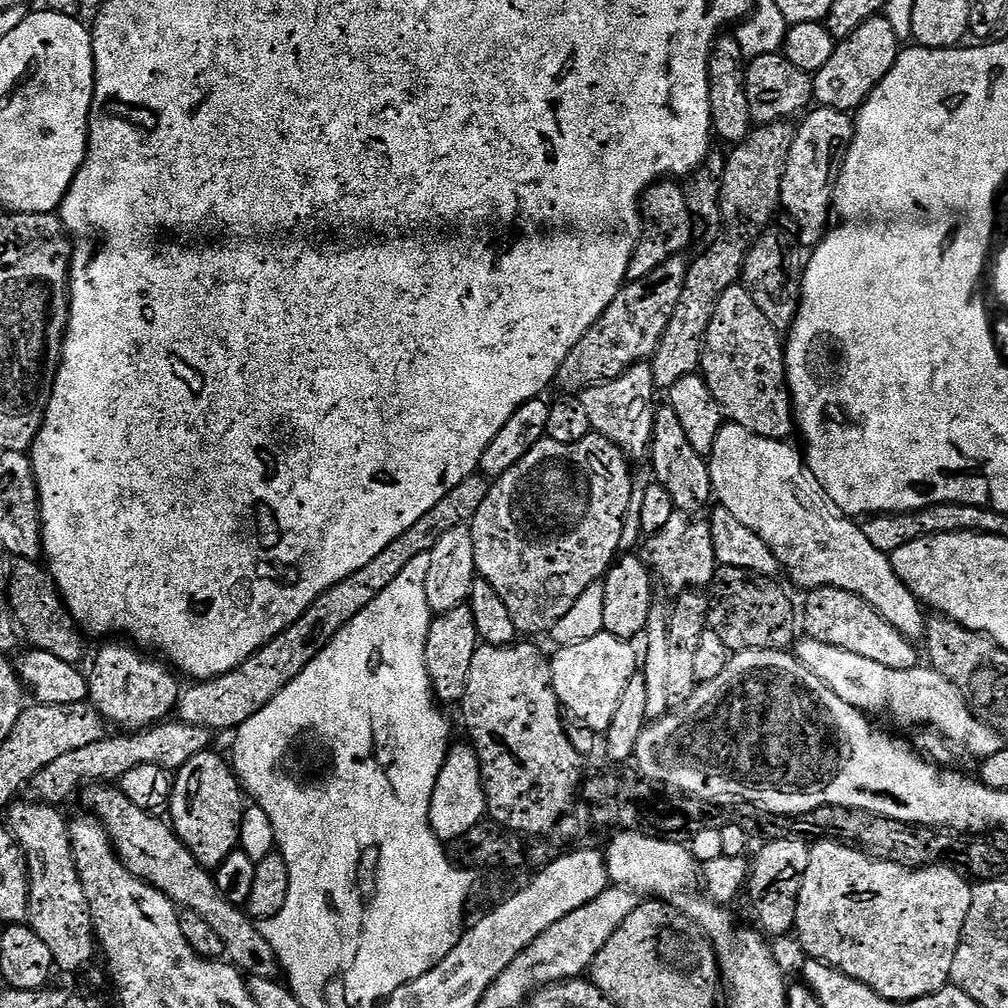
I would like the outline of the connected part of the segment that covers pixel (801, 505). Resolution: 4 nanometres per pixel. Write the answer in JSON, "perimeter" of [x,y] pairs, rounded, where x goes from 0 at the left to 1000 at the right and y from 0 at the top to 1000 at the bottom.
{"perimeter":[[[719,420],[708,438],[705,452],[701,453],[709,495],[717,504],[724,506],[724,510],[728,510],[736,522],[744,522],[744,526],[748,526],[748,530],[760,538],[771,552],[775,564],[779,568],[782,566],[783,573],[792,582],[797,585],[830,583],[849,587],[900,635],[916,636],[917,626],[921,623],[921,615],[917,611],[918,600],[897,580],[895,573],[891,573],[882,549],[869,545],[863,539],[863,534],[859,534],[856,523],[825,501],[817,489],[817,483],[802,464],[795,445],[793,448],[784,441],[776,437],[756,435],[731,421]]]}

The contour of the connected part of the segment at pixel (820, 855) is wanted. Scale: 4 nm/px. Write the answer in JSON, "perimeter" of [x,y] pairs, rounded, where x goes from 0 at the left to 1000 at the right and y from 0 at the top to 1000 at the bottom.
{"perimeter":[[[815,833],[805,838],[804,859],[800,859],[800,867],[796,871],[796,883],[792,887],[792,907],[788,929],[794,932],[801,947],[808,952],[814,952],[824,960],[830,960],[843,970],[866,980],[870,986],[880,992],[910,992],[916,988],[927,986],[931,982],[941,979],[946,958],[946,946],[950,946],[950,938],[954,931],[954,919],[958,919],[958,907],[962,907],[962,891],[965,878],[944,861],[896,861],[887,855],[867,853],[850,841],[834,837],[832,833]]]}

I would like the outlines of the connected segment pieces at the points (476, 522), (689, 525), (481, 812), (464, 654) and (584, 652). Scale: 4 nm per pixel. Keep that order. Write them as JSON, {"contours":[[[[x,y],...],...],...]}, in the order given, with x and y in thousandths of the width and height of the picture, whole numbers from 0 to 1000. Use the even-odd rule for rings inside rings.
{"contours":[[[[585,431],[577,435],[577,438],[572,440],[563,440],[562,438],[550,438],[543,435],[535,437],[527,446],[502,470],[491,473],[487,477],[482,498],[474,502],[474,510],[466,517],[468,533],[470,534],[470,558],[475,574],[481,575],[498,593],[502,605],[506,605],[506,613],[510,613],[510,621],[513,628],[520,627],[540,627],[547,628],[548,623],[554,617],[558,617],[561,609],[565,609],[565,601],[569,601],[571,594],[576,591],[584,581],[589,578],[598,576],[602,572],[604,563],[607,563],[616,547],[615,539],[617,538],[617,526],[619,525],[619,515],[625,502],[625,494],[629,487],[627,481],[627,468],[623,465],[625,459],[624,453],[620,451],[618,445],[609,438],[605,438],[600,433]]],[[[671,507],[669,514],[653,526],[653,530],[642,533],[643,552],[641,556],[644,561],[659,574],[661,582],[667,589],[674,589],[683,584],[698,585],[705,580],[712,559],[708,548],[708,534],[704,530],[704,522],[701,515],[695,516],[689,511]]],[[[449,737],[445,741],[444,751],[435,768],[435,776],[431,776],[431,788],[427,792],[427,819],[438,835],[459,833],[461,829],[471,826],[476,813],[482,810],[480,777],[472,744],[467,737],[459,737]]],[[[463,598],[455,599],[450,605],[436,608],[430,614],[423,633],[423,659],[425,671],[429,675],[429,689],[438,699],[455,699],[459,695],[466,657],[470,657],[470,649],[476,638],[472,609]]],[[[598,626],[579,637],[555,642],[547,652],[548,676],[557,699],[581,716],[592,728],[602,727],[609,707],[616,698],[617,688],[625,673],[632,670],[635,649],[626,636]]]]}

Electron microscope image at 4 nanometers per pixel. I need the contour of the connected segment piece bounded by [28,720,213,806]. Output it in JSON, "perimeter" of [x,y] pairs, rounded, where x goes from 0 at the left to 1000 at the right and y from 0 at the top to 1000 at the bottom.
{"perimeter":[[[166,714],[166,715],[160,715],[156,719],[151,719],[150,722],[144,723],[143,725],[139,727],[130,727],[127,728],[115,728],[119,730],[115,730],[113,732],[110,732],[110,730],[104,730],[103,732],[99,733],[97,736],[93,736],[92,739],[83,740],[79,744],[71,744],[70,746],[66,748],[62,748],[61,751],[57,753],[55,756],[50,756],[49,760],[44,761],[42,764],[38,766],[38,768],[35,769],[34,773],[31,774],[28,784],[29,787],[32,786],[33,790],[31,790],[35,795],[38,795],[39,797],[46,797],[51,798],[53,800],[60,800],[63,799],[62,796],[65,795],[67,791],[69,791],[75,784],[78,785],[78,782],[85,777],[88,776],[102,776],[102,777],[114,777],[117,776],[121,771],[124,770],[126,765],[133,764],[134,761],[139,759],[157,759],[161,760],[162,763],[169,763],[172,766],[176,766],[179,764],[181,760],[185,758],[185,756],[188,755],[188,752],[194,751],[196,748],[205,745],[209,741],[209,734],[211,727],[202,721],[196,721],[195,718],[187,718],[187,717],[181,717],[178,714]]]}

